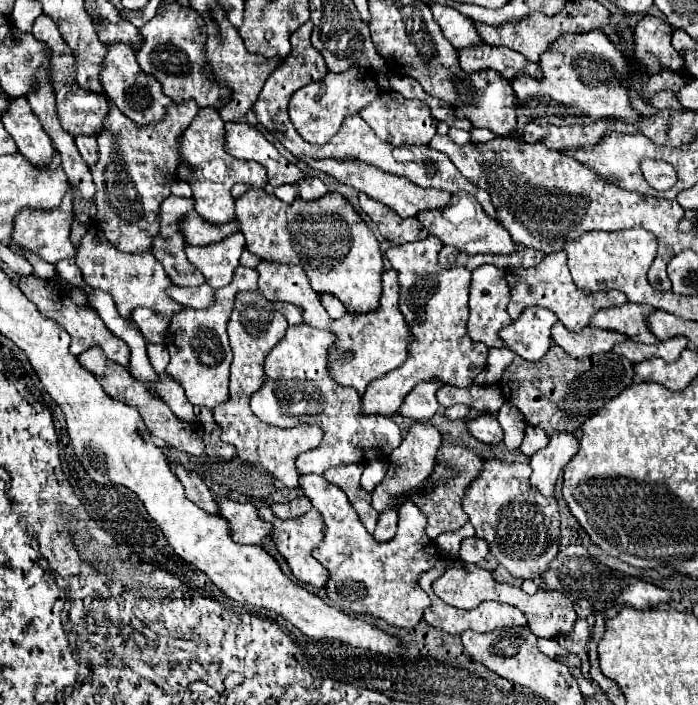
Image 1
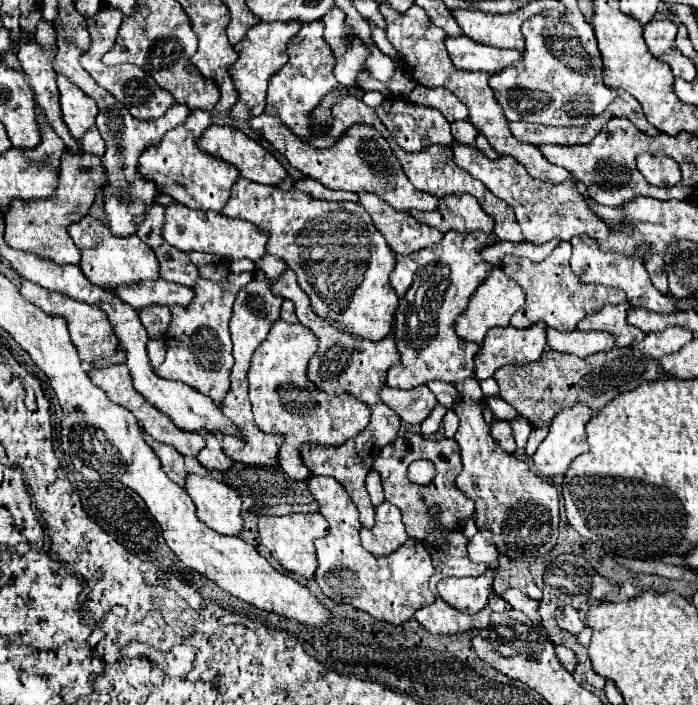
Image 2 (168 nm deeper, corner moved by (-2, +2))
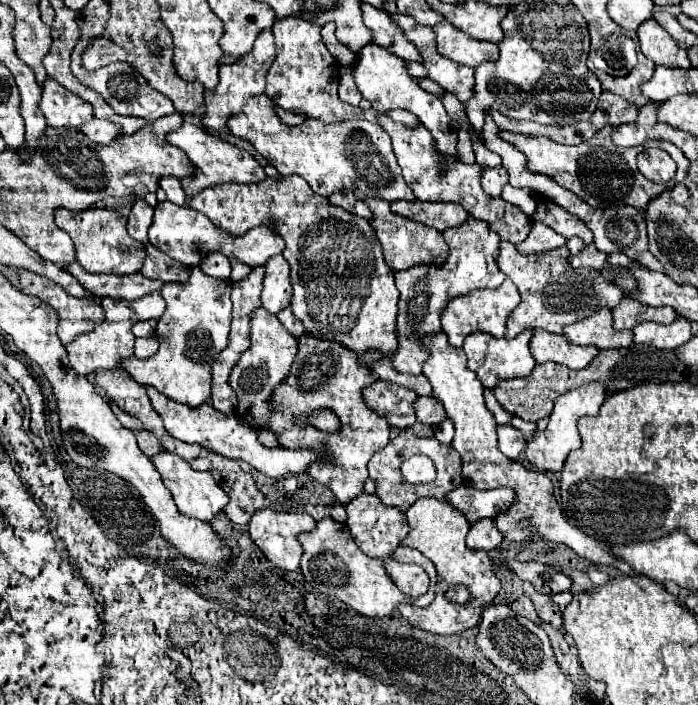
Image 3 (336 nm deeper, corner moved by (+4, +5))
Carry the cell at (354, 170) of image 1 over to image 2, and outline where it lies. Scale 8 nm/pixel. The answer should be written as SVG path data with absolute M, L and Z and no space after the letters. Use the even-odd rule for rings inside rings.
M264 113L260 117L250 119L250 129L270 141L276 151L280 151L286 161L298 169L302 175L320 181L326 189L342 189L342 191L370 191L376 193L380 199L384 199L388 205L400 211L420 209L420 211L432 211L436 209L438 201L436 197L428 197L428 193L420 193L404 175L400 161L396 161L396 155L390 149L390 143L368 123L356 123L346 133L342 133L340 141L336 141L328 149L316 149L308 145L306 141L300 141L298 135L294 135L278 115Z

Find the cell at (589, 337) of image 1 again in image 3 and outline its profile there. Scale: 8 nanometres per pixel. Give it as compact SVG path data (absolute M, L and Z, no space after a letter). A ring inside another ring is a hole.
M536 330L530 342L530 352L536 358L536 362L558 362L570 366L572 370L582 370L592 362L592 358L600 350L596 346L574 346L566 342L564 334Z

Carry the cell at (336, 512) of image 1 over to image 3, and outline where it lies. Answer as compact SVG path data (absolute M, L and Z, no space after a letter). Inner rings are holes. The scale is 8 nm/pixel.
M322 518L318 522L316 530L312 530L308 534L300 534L300 542L304 546L304 556L302 556L302 564L300 564L304 578L318 592L340 598L342 602L352 606L362 616L382 618L382 616L390 616L404 602L416 604L416 606L428 606L434 600L434 582L436 582L434 564L418 550L399 546L394 552L394 560L414 562L414 564L422 566L430 578L428 592L420 598L410 598L408 594L398 590L398 586L392 582L392 578L386 574L386 570L380 570L380 560L370 560L364 552L358 550L356 542L350 536L350 530L344 524L334 522L332 518Z

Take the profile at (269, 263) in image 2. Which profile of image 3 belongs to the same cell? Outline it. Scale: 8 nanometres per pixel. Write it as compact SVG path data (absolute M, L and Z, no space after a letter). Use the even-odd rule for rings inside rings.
M282 254L270 258L266 262L266 276L264 276L264 290L262 290L262 304L270 314L278 314L284 306L290 304L292 286L290 286L290 266Z

